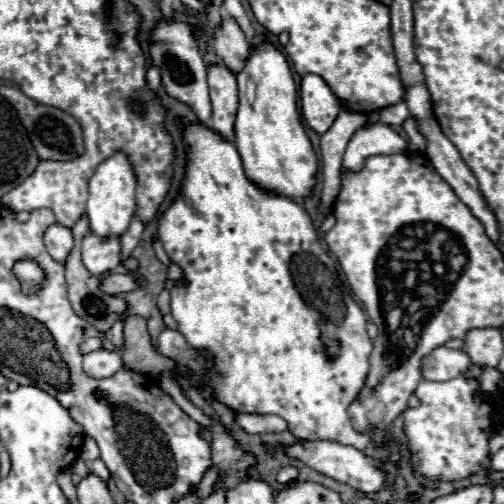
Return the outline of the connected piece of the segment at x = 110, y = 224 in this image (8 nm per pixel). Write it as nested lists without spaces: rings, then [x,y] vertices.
[[[116,152],[98,164],[94,176],[90,178],[90,196],[86,202],[86,216],[90,220],[90,230],[98,236],[122,236],[130,226],[132,214],[136,210],[136,174],[124,152]]]

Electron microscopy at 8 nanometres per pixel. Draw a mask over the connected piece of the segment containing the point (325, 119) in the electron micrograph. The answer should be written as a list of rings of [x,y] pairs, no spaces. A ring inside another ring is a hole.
[[[308,74],[302,78],[300,102],[306,124],[318,134],[324,134],[332,126],[342,108],[328,84],[316,74]]]

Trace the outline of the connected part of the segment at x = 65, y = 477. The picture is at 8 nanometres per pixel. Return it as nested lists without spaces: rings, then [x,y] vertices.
[[[64,470],[64,472],[60,472],[60,476],[58,476],[58,484],[60,484],[60,488],[62,488],[62,492],[66,494],[66,498],[76,498],[76,486],[72,484],[72,480],[70,480],[70,472],[68,470]]]

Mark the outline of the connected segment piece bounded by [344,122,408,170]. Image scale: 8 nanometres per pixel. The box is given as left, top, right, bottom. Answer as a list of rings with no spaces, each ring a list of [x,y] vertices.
[[[378,122],[374,126],[364,126],[352,136],[344,153],[344,166],[348,170],[360,170],[368,156],[406,152],[406,148],[406,140],[388,124]]]

